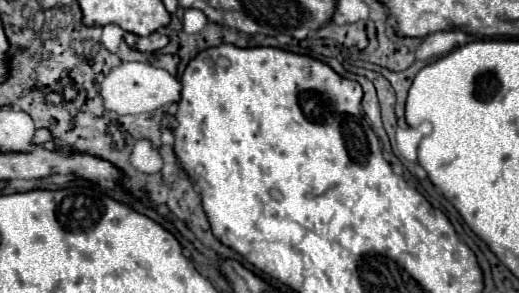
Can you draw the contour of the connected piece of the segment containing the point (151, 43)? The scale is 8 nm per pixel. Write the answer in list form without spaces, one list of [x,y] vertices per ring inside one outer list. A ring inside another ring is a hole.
[[[125,33],[125,41],[129,47],[137,49],[137,51],[157,51],[157,49],[163,49],[167,43],[169,43],[169,37],[167,35],[161,35],[161,33],[151,33],[147,37],[139,37],[135,33]]]

